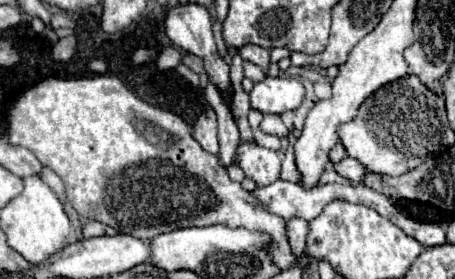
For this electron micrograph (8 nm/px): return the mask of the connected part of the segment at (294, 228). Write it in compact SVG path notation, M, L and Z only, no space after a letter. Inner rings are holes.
M292 218L288 222L288 238L290 238L290 246L296 254L304 252L306 236L308 236L308 222L300 220L300 218Z

